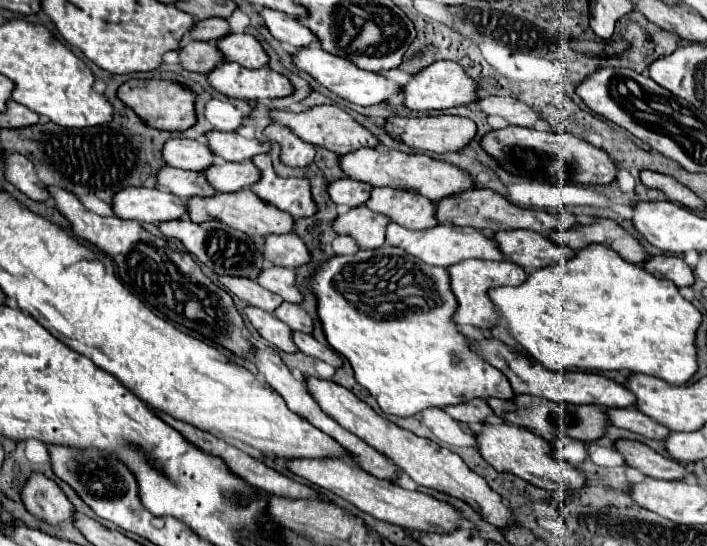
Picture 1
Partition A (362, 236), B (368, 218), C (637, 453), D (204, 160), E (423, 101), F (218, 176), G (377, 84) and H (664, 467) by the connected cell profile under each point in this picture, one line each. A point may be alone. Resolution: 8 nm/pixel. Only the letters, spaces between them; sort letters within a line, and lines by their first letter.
A B
C H
D
E
F
G

